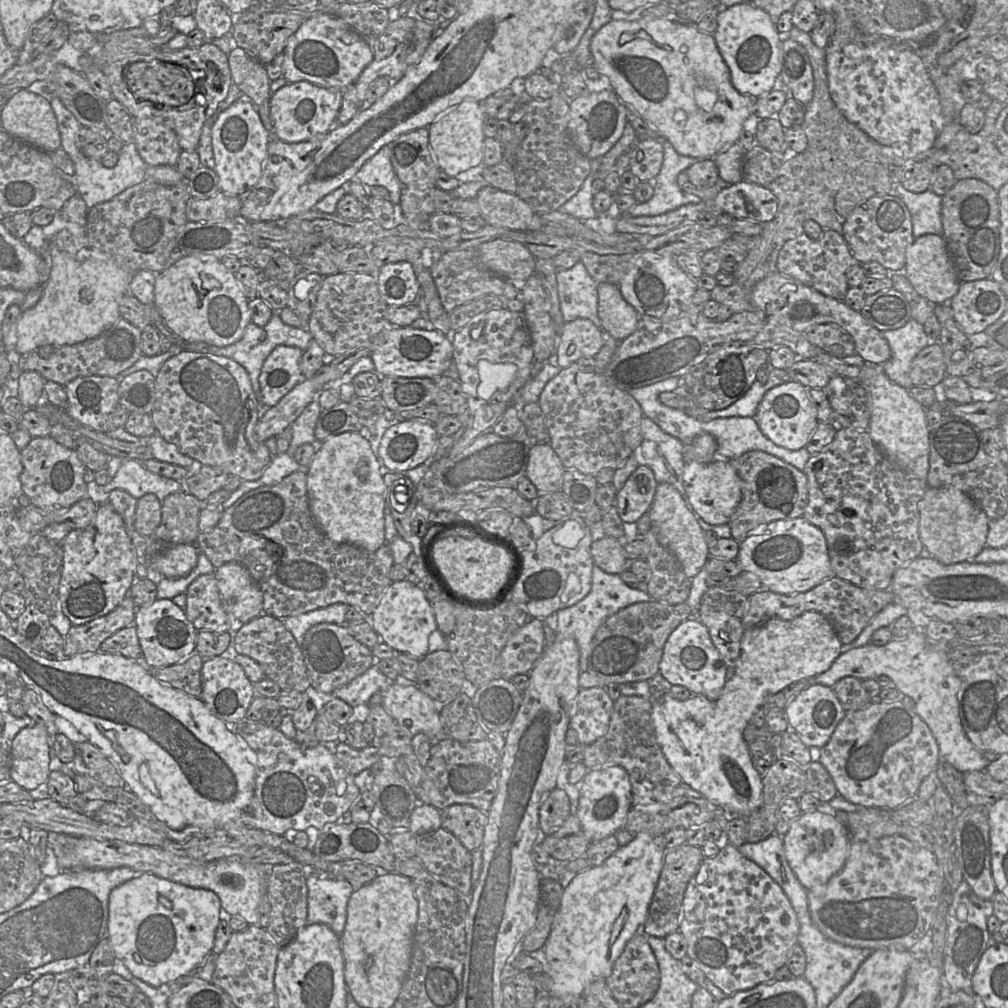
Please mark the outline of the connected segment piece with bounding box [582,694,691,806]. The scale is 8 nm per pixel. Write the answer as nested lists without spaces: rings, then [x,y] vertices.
[[[622,695],[614,701],[607,732],[587,745],[582,762],[588,769],[619,765],[629,774],[633,805],[667,804],[686,795],[689,787],[673,770],[659,746],[652,724],[652,701]]]

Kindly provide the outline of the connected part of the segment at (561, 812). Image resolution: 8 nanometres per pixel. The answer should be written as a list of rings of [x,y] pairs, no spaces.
[[[555,786],[539,808],[540,835],[553,833],[571,814],[572,807],[568,794],[561,787]]]

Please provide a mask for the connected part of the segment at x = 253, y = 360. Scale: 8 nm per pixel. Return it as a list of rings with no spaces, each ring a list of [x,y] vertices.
[[[275,311],[269,322],[264,327],[257,326],[251,322],[246,327],[244,334],[239,341],[230,346],[211,348],[208,350],[208,353],[216,356],[230,358],[240,364],[247,371],[253,392],[259,401],[260,418],[264,413],[264,409],[267,409],[262,403],[261,388],[259,384],[259,376],[264,361],[278,345],[295,346],[304,351],[309,346],[311,339],[312,335],[307,328],[296,328],[285,324],[279,315],[279,312]]]

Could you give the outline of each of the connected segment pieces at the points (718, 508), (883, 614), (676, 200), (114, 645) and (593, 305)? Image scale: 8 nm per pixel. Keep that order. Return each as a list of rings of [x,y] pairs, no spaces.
[[[713,460],[706,464],[686,488],[694,511],[708,524],[728,524],[742,498],[741,480],[730,460]]]
[[[890,603],[881,609],[862,630],[857,638],[850,644],[842,644],[841,653],[833,662],[831,667],[810,680],[810,685],[820,684],[831,687],[844,677],[855,677],[860,680],[876,679],[879,676],[890,678],[896,689],[903,695],[910,697],[914,701],[914,710],[926,723],[934,736],[940,754],[940,760],[947,761],[960,772],[985,770],[990,764],[987,754],[979,751],[967,737],[959,713],[959,691],[961,679],[951,666],[951,661],[947,657],[947,641],[930,640],[925,634],[925,627],[914,628],[904,639],[891,639],[882,646],[871,644],[872,634],[881,627],[889,627],[900,616],[907,615],[908,610],[897,603]]]
[[[668,140],[661,142],[664,159],[660,172],[653,180],[654,194],[646,202],[636,202],[625,215],[656,216],[687,204],[701,202],[698,196],[687,193],[677,183],[679,173],[701,159],[679,154]]]
[[[134,624],[118,630],[104,640],[100,645],[99,651],[121,654],[135,660],[140,666],[149,671],[152,669],[144,658]]]
[[[579,261],[570,269],[557,270],[556,280],[565,323],[584,318],[602,330],[602,322],[598,316],[598,284],[584,264]]]

